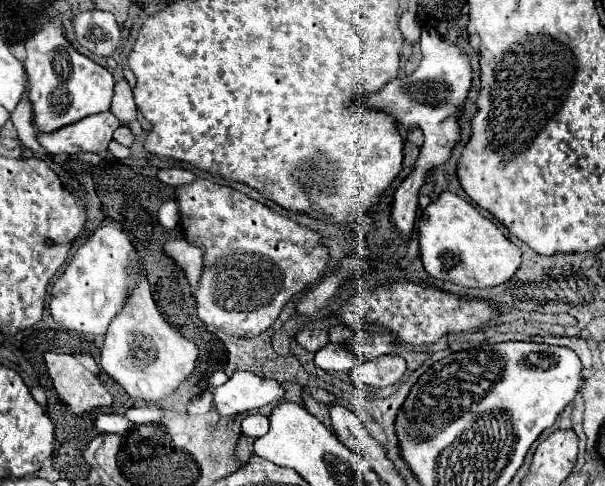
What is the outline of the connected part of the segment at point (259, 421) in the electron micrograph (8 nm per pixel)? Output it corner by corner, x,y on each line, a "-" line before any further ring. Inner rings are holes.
251,414
242,421
241,428
243,435
251,436
251,438
259,438
259,436
263,436
265,432
268,432
268,416
263,416
263,414

